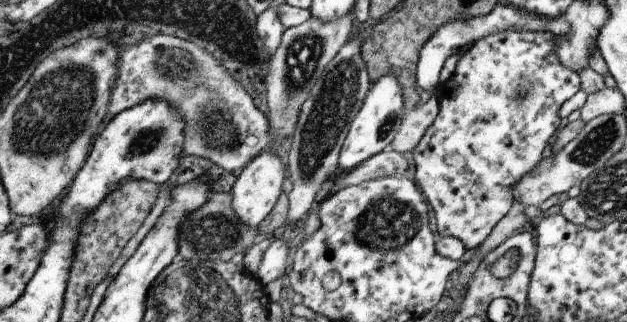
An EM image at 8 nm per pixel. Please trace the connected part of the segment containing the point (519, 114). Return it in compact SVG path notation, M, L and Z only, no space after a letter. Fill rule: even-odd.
M503 31L492 35L487 35L483 40L477 41L473 46L467 48L467 53L463 53L458 60L453 78L447 82L441 82L437 88L440 102L439 116L435 122L425 132L421 142L411 151L414 159L415 180L427 195L431 202L436 218L436 230L441 237L457 237L466 243L467 254L471 254L478 246L481 246L491 229L499 219L509 210L511 203L515 200L513 194L520 179L530 172L541 160L541 152L545 150L549 138L559 126L559 110L562 102L571 98L579 90L579 77L574 70L563 66L556 53L556 38L549 31Z

